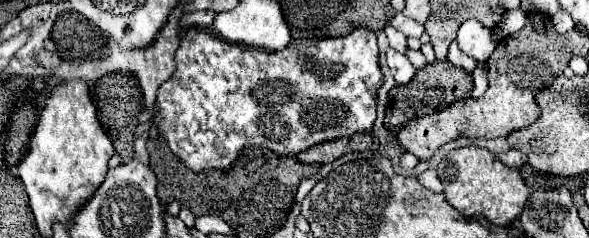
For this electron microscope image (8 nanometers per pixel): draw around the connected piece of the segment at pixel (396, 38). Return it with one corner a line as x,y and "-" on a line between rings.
386,26
384,32
386,32
386,36
388,36
390,48
394,48
394,50
398,50
398,52
406,52
406,50
408,50
408,46
406,46
406,36
404,36
402,32
398,32
398,30
392,28
392,26

